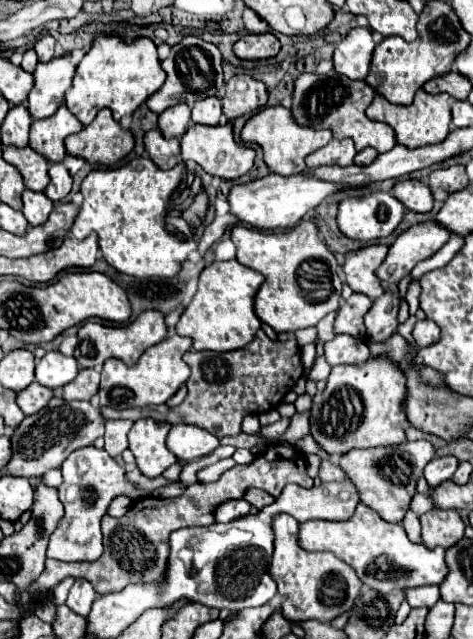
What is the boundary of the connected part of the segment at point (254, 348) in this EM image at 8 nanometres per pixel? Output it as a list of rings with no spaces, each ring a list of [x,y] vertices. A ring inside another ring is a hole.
[[[258,330],[256,338],[232,352],[196,352],[194,348],[184,354],[184,362],[192,368],[192,376],[188,378],[188,396],[176,408],[168,406],[144,406],[132,410],[114,410],[114,408],[100,408],[104,418],[128,418],[138,420],[152,416],[160,422],[170,424],[196,424],[206,428],[216,438],[238,434],[242,418],[250,414],[262,414],[276,408],[284,396],[294,388],[298,378],[302,378],[302,360],[300,360],[300,346],[292,336],[286,342],[270,340],[262,330]]]

